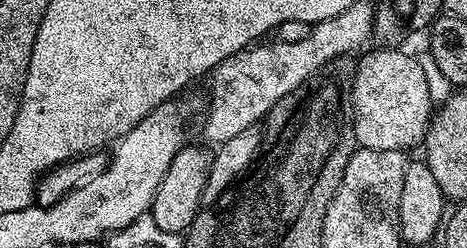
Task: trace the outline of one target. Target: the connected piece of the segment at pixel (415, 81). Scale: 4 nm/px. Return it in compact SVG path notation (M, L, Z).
M379 48L383 50L375 50L372 54L364 53L363 59L358 59L355 68L355 86L351 89L351 101L355 103L355 140L356 143L364 150L401 150L404 152L410 151L410 146L415 146L424 141L427 136L427 128L433 117L433 103L429 92L429 74L423 71L423 66L415 58L410 58L405 51L399 50L403 48Z

